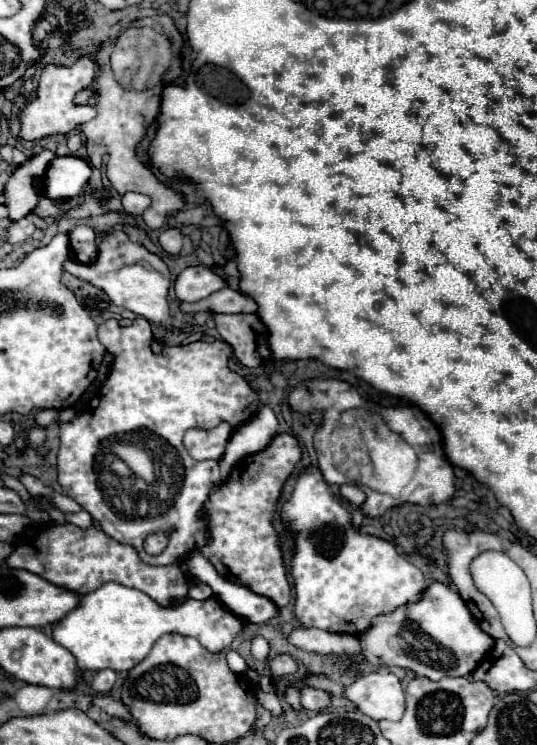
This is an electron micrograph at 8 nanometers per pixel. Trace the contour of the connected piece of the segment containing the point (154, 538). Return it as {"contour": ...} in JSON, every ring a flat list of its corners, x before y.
{"contour":[[151,534,147,540,145,540,145,550,149,554,159,554,163,550,163,540,161,540,161,534]]}

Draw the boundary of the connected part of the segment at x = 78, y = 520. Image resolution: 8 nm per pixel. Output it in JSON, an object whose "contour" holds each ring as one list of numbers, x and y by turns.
{"contour":[[81,510,81,512,69,512,69,514,65,514,65,520,67,520,69,524,79,526,79,528,89,528,89,526,93,524,93,518,91,518,89,512,85,512,85,510]]}

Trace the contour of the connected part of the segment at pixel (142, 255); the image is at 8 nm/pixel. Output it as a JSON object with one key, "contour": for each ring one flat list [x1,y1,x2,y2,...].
{"contour":[[121,232,107,234,99,246,99,256,93,264,77,264,73,260,65,260,65,270,95,288,103,290,109,300,115,306,131,310,135,316,141,316,149,320,151,324,157,324,161,328,171,330,171,316,169,316,169,304,167,290,169,290,169,270,163,264,163,260,157,256,157,270,149,268,149,262,153,262,151,252,147,252,143,246,129,242,129,238]]}

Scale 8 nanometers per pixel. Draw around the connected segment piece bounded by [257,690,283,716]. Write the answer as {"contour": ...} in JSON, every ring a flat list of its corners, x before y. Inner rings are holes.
{"contour":[[257,690,257,700,259,700,259,704,261,704,265,710,273,712,275,716,283,714,281,702,279,702,279,698,277,698,275,694,267,694,267,692,261,692,261,690]]}

